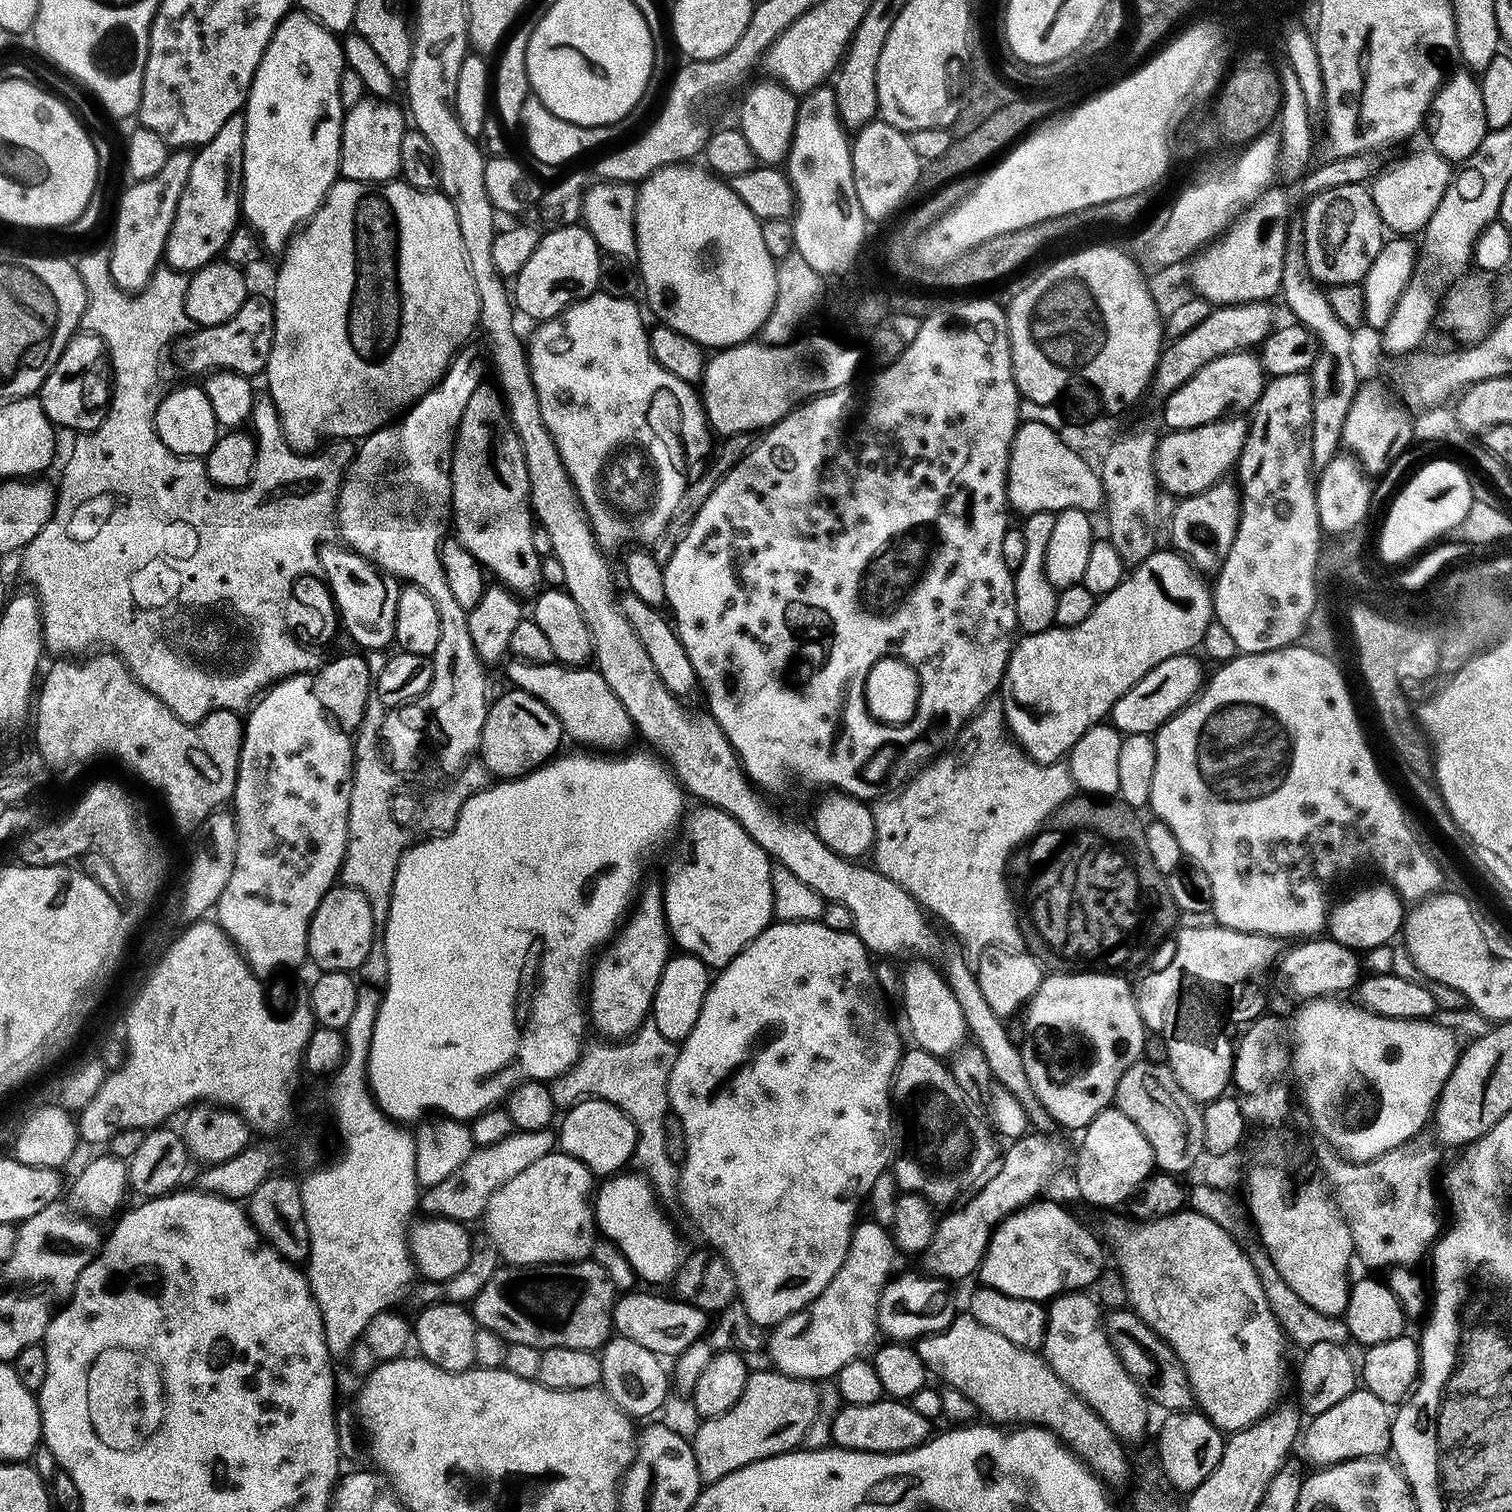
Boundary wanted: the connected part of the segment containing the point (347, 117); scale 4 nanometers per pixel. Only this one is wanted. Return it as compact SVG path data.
M365 98L344 114L342 138L340 139L340 176L345 180L360 180L364 184L388 182L399 173L402 138L406 131L406 112L388 98Z

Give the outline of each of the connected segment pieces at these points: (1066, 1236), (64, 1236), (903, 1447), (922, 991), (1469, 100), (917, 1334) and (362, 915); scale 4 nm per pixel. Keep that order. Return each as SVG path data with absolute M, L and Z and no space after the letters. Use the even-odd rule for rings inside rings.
M1042 1198L1037 1202L1012 1213L996 1225L992 1237L988 1239L988 1248L984 1251L984 1260L980 1263L978 1280L983 1287L994 1288L1011 1297L1026 1298L1027 1300L1051 1301L1063 1296L1066 1292L1088 1290L1103 1276L1104 1248L1100 1240L1075 1216L1067 1212L1063 1203Z
M57 1202L50 1205L44 1212L34 1214L34 1218L23 1221L19 1225L20 1237L17 1239L17 1246L11 1257L3 1261L4 1276L8 1280L13 1280L16 1286L40 1286L36 1284L53 1284L56 1288L71 1289L77 1279L86 1270L86 1266L92 1261L102 1244L102 1235L95 1228L91 1219L77 1214L75 1211L67 1212L63 1208L63 1203Z
M881 1398L878 1402L870 1402L866 1406L844 1404L831 1417L831 1443L838 1448L859 1452L905 1452L923 1444L933 1432L933 1421L918 1414L911 1403L891 1398Z
M912 964L904 972L900 988L904 991L900 1000L904 1003L904 1024L912 1035L911 1043L931 1056L951 1057L965 1043L969 1030L945 977L926 964Z
M1461 71L1454 73L1453 76L1451 73L1440 85L1426 117L1426 132L1428 128L1428 140L1432 143L1429 144L1431 151L1450 162L1468 160L1470 154L1474 154L1474 150L1482 146L1485 136L1490 131L1479 79L1471 71Z
M904 1272L889 1280L884 1287L884 1293L880 1299L880 1327L889 1341L892 1342L915 1342L923 1336L929 1336L935 1332L944 1332L956 1321L958 1309L956 1309L956 1296L952 1293L953 1285L947 1280L941 1280L938 1276L923 1274L919 1276L916 1272Z
M333 886L323 896L312 920L308 924L308 946L310 949L310 960L317 964L317 969L325 972L343 972L345 974L355 973L355 968L360 968L368 960L372 952L372 935L378 932L378 925L372 917L372 907L363 893L357 888L345 886Z

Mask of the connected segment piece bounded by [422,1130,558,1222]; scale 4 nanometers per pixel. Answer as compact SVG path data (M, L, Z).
M516 1130L496 1144L473 1147L470 1158L466 1158L466 1162L451 1180L446 1181L444 1184L439 1184L437 1188L429 1188L423 1193L423 1211L426 1210L428 1212L425 1213L446 1220L469 1222L468 1220L476 1220L479 1216L481 1219L488 1209L492 1207L492 1199L510 1182L510 1178L515 1178L518 1174L522 1174L522 1170L526 1170L526 1166L531 1166L533 1162L538 1162L538 1158L542 1158L546 1154L553 1152L557 1147L558 1140L553 1133L552 1136L550 1133L551 1131L548 1130L541 1132L522 1132Z

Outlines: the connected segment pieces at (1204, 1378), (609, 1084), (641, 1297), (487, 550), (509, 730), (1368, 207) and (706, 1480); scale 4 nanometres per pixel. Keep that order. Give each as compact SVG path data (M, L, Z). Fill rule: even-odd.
M1193 1210L1175 1212L1173 1216L1157 1216L1144 1218L1141 1224L1127 1224L1124 1220L1112 1220L1108 1224L1108 1236L1112 1239L1112 1248L1116 1251L1118 1269L1124 1275L1126 1290L1128 1291L1128 1304L1133 1312L1137 1312L1144 1321L1150 1325L1158 1335L1166 1341L1178 1354L1186 1374L1190 1378L1192 1395L1199 1411L1203 1412L1213 1426L1220 1429L1221 1433L1231 1434L1250 1427L1258 1422L1272 1408L1275 1408L1281 1399L1280 1387L1284 1384L1284 1342L1286 1335L1274 1316L1269 1302L1266 1300L1266 1291L1262 1288L1259 1276L1255 1274L1254 1266L1247 1260L1243 1248L1236 1244L1234 1237L1217 1222L1204 1217L1202 1213Z
M589 1043L580 1054L576 1064L568 1071L549 1081L548 1087L552 1100L557 1109L567 1110L584 1100L604 1100L612 1105L625 1108L636 1128L636 1144L633 1161L639 1163L641 1171L651 1181L653 1188L659 1195L668 1196L681 1181L682 1174L679 1167L672 1162L666 1146L666 1116L670 1114L668 1102L669 1076L676 1061L679 1049L674 1046L664 1046L661 1052L646 1052L642 1046L635 1048L612 1048L602 1044Z
M650 1292L624 1293L613 1308L613 1329L619 1336L630 1338L661 1358L680 1356L694 1342L701 1339L708 1328L709 1313L698 1304L680 1298L672 1300Z
M488 382L481 384L478 390L474 390L474 394L470 394L470 402L466 402L460 426L456 429L456 442L452 446L452 518L454 532L460 535L457 536L458 543L467 552L474 554L481 568L491 575L493 572L495 579L504 587L520 598L528 595L531 597L541 587L542 557L535 552L533 545L532 494L528 490L528 467L522 442L514 430L512 419L508 417L508 407L504 404L503 395Z
M507 690L491 701L488 717L484 723L484 733L480 739L479 755L484 755L492 772L501 772L504 778L511 778L553 759L557 755L560 740L565 739L564 728L558 718L534 694L519 690Z
M1363 183L1342 185L1316 194L1307 203L1302 225L1310 274L1321 286L1360 284L1386 239L1371 191Z
M753 1371L737 1404L726 1410L726 1414L701 1419L696 1433L691 1433L694 1462L698 1462L698 1474L705 1485L734 1474L734 1470L742 1470L750 1462L799 1449L803 1436L821 1415L822 1392L813 1381L767 1371Z

